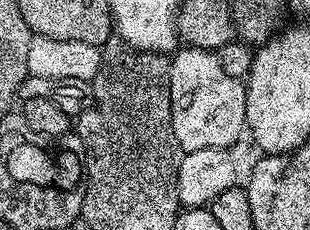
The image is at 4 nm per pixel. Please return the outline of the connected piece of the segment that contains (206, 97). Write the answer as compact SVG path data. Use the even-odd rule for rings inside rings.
M183 46L173 52L170 72L172 133L183 152L196 149L230 149L247 130L246 84L228 77L217 54L199 47Z

